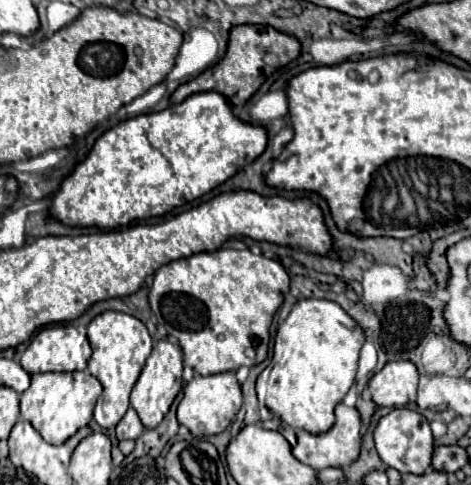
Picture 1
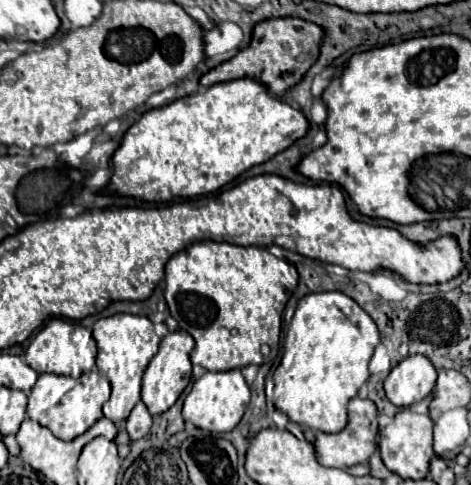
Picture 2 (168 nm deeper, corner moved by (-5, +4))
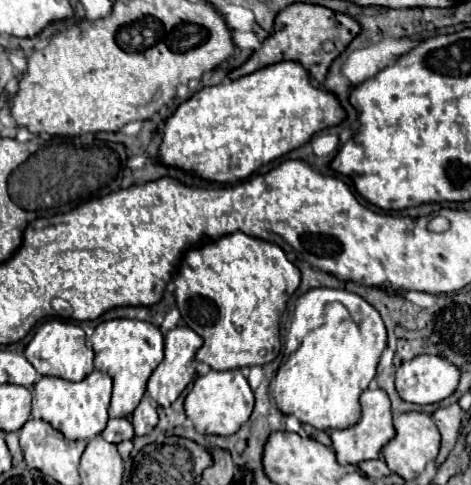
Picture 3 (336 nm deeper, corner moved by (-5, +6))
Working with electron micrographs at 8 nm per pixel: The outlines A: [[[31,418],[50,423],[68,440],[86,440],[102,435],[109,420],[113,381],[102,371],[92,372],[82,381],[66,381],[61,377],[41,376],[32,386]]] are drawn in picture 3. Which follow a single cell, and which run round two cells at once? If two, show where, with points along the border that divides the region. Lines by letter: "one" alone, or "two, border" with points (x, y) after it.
A: one

